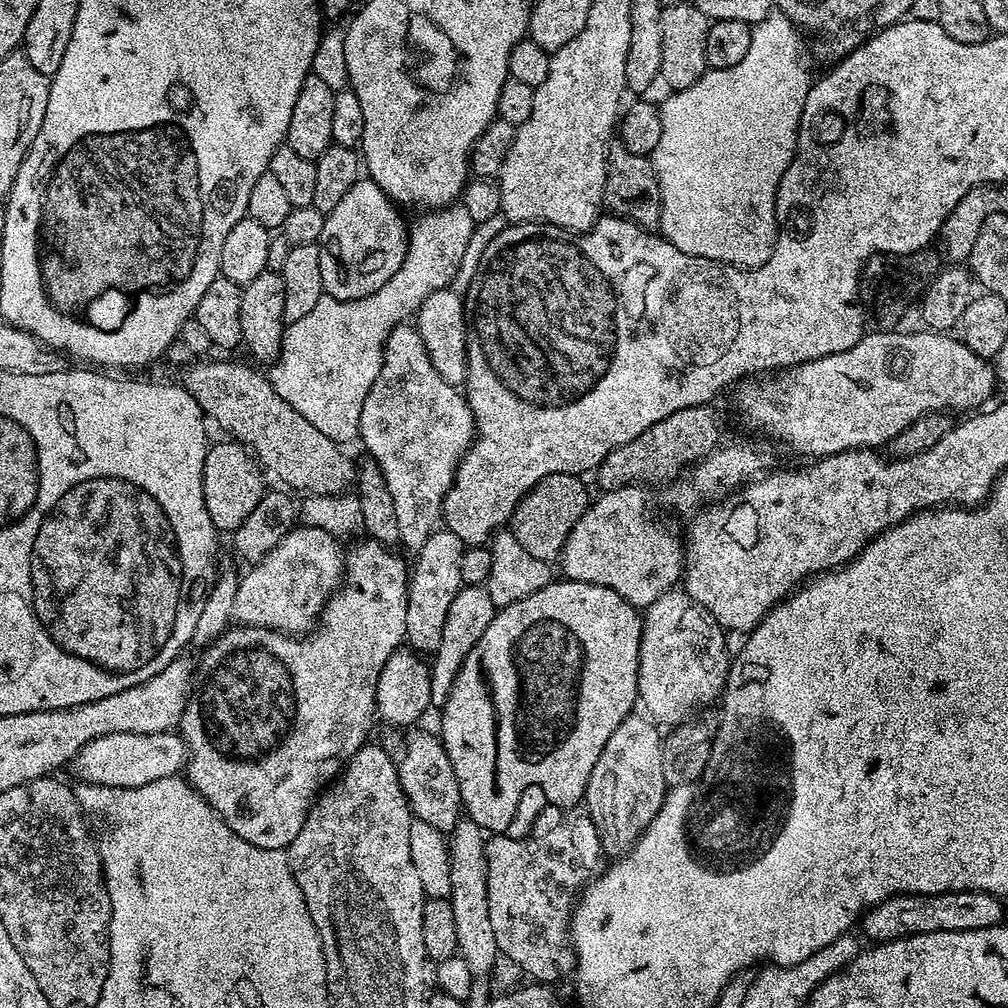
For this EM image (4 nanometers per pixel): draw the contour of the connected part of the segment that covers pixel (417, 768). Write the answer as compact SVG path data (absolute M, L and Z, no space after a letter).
M413 727L404 740L404 749L396 760L398 778L413 817L426 822L441 834L448 834L462 819L458 778L454 774L454 766L450 766L450 758L439 735L420 727Z

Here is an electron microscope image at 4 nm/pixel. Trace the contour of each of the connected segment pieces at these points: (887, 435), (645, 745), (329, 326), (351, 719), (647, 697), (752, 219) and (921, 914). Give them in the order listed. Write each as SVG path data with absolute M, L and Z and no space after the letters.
M931 330L880 331L884 332L869 331L854 346L850 346L850 350L795 364L792 368L777 371L775 374L745 379L739 385L740 412L744 415L749 430L760 436L769 436L770 439L808 456L804 458L829 456L851 448L876 450L902 434L902 430L906 430L906 426L910 426L910 422L914 422L919 416L945 410L952 414L964 411L967 413L987 405L992 391L997 391L995 367L974 354L974 350L967 348L963 339Z
M633 714L625 718L610 734L610 742L598 754L598 762L594 762L594 770L590 770L590 782L584 791L583 807L588 817L594 822L596 833L600 839L600 847L605 853L608 852L612 858L619 858L635 844L646 826L654 822L654 816L664 801L664 795L670 787L668 773L666 771L666 757L660 748L660 735L654 730L654 723L647 715Z
M460 202L450 204L446 208L438 208L428 210L423 213L424 216L415 225L410 228L410 237L408 239L408 253L402 262L402 266L394 274L394 278L390 278L390 282L386 282L386 286L378 286L378 290L374 290L374 294L370 294L366 298L358 298L357 300L335 300L332 296L325 294L321 300L314 306L314 310L310 310L310 314L305 314L303 318L298 318L298 322L287 325L284 330L284 341L280 344L280 354L276 357L271 365L270 379L274 390L278 390L278 394L286 401L290 402L290 406L294 406L294 410L298 410L298 414L302 414L302 418L306 418L306 422L310 422L310 426L322 430L322 434L326 434L326 438L335 440L341 446L348 446L351 440L355 441L360 435L360 415L362 414L362 402L366 402L366 394L370 394L370 386L374 386L374 378L378 374L378 370L382 370L382 358L384 357L384 343L388 337L388 333L396 329L397 324L403 324L409 318L415 317L416 312L422 306L422 302L426 302L426 298L430 298L430 294L434 294L438 290L449 287L456 276L456 271L460 268L460 263L464 260L464 255L468 252L468 247L472 244L472 235L478 230L478 224L470 218L470 213L464 208Z
M363 538L364 540L357 539L352 549L347 549L346 555L344 557L344 575L342 577L342 583L339 588L333 592L330 599L324 603L324 608L320 611L318 617L318 623L305 635L301 638L296 634L285 634L282 632L275 632L273 628L249 628L247 626L232 626L227 630L220 633L211 644L207 645L203 649L204 652L204 664L208 668L216 668L208 676L208 681L201 686L200 689L197 687L195 691L191 693L188 697L188 703L184 706L184 712L180 715L180 722L178 725L178 734L184 739L184 744L188 748L188 763L186 765L186 779L196 793L208 803L209 806L219 816L222 818L222 822L226 822L226 826L230 826L230 830L234 830L234 834L238 834L238 838L246 838L246 842L250 842L254 846L259 848L265 848L266 850L274 850L275 848L282 848L287 850L290 846L290 842L294 842L294 838L298 838L298 830L302 830L302 822L306 822L308 817L308 811L312 809L312 805L316 803L316 797L340 775L342 771L342 766L348 763L355 752L365 744L369 739L368 731L372 728L372 718L374 720L374 713L376 711L376 702L375 702L375 688L376 688L376 679L380 674L380 671L383 668L383 664L387 661L388 658L394 653L395 650L399 649L401 645L405 643L406 632L406 608L407 608L407 596L408 596L408 583L409 583L409 573L410 568L406 563L404 565L405 557L401 555L399 551L396 553L396 550L393 550L389 545L380 544L376 540L371 538Z
M673 590L654 598L654 602L643 609L640 622L640 661L636 682L639 707L655 721L668 709L683 714L696 703L703 710L715 700L717 703L728 680L730 663L724 636L725 629L701 604L694 602L688 592Z
M774 10L762 18L762 22L752 25L752 41L750 50L746 50L746 58L738 62L738 66L729 68L709 68L698 82L690 86L673 91L672 96L659 105L660 117L662 118L662 135L658 137L658 146L654 146L651 154L651 162L656 171L656 177L660 183L660 223L658 225L659 235L668 240L682 254L690 254L698 258L714 260L718 264L739 265L741 261L748 262L753 256L753 261L763 262L772 256L772 247L776 244L778 231L778 209L776 207L776 191L778 182L792 161L792 153L796 151L796 131L800 128L800 115L806 102L806 94L810 87L810 75L804 69L800 61L800 42L798 40L798 29L792 19L786 13Z
M958 890L942 894L898 894L886 898L881 904L868 909L858 921L859 931L864 931L868 942L884 944L901 936L913 936L919 932L942 930L978 930L995 928L1001 923L1004 908L1001 897L974 890Z

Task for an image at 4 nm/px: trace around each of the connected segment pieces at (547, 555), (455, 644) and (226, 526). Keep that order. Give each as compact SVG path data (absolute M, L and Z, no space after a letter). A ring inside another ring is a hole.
M563 472L542 478L518 502L510 521L510 531L519 545L534 558L552 562L560 555L560 549L570 530L580 521L588 508L590 495L579 475Z
M464 584L454 594L453 601L450 602L449 609L446 610L445 624L442 626L441 641L430 656L430 694L432 695L432 704L443 706L446 698L452 689L454 678L470 652L486 632L486 626L496 616L497 606L491 601L490 594L484 584ZM432 659L432 660L431 660Z
M224 438L221 444L207 449L202 462L202 498L206 504L206 514L210 514L210 522L216 527L217 533L233 534L242 526L242 522L249 518L250 512L258 505L259 500L266 493L264 486L265 473L255 456L251 455L245 445L231 439Z

